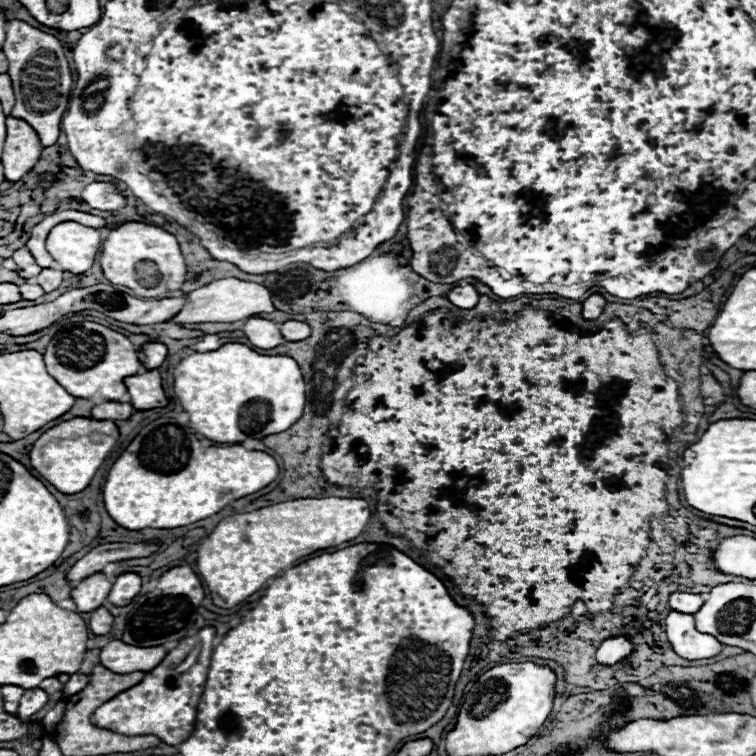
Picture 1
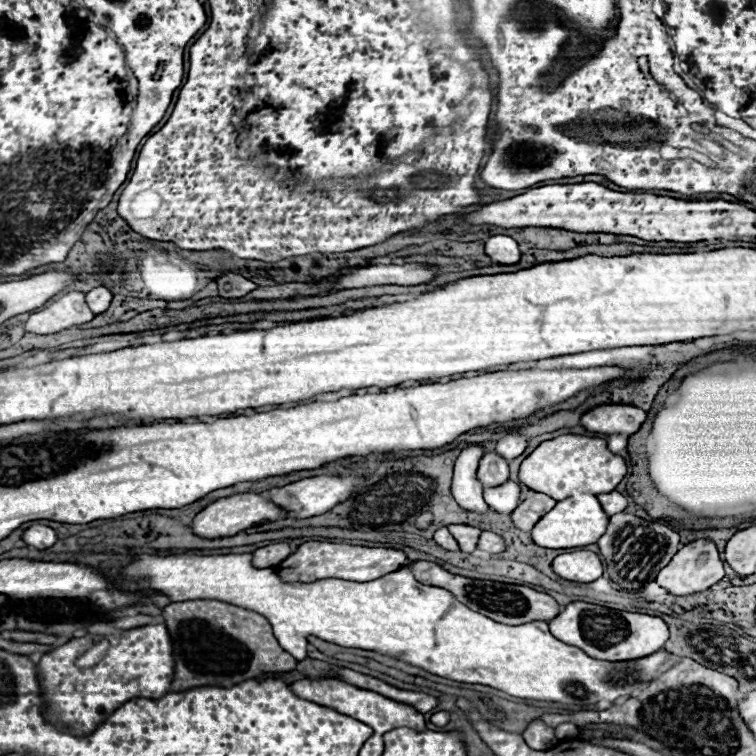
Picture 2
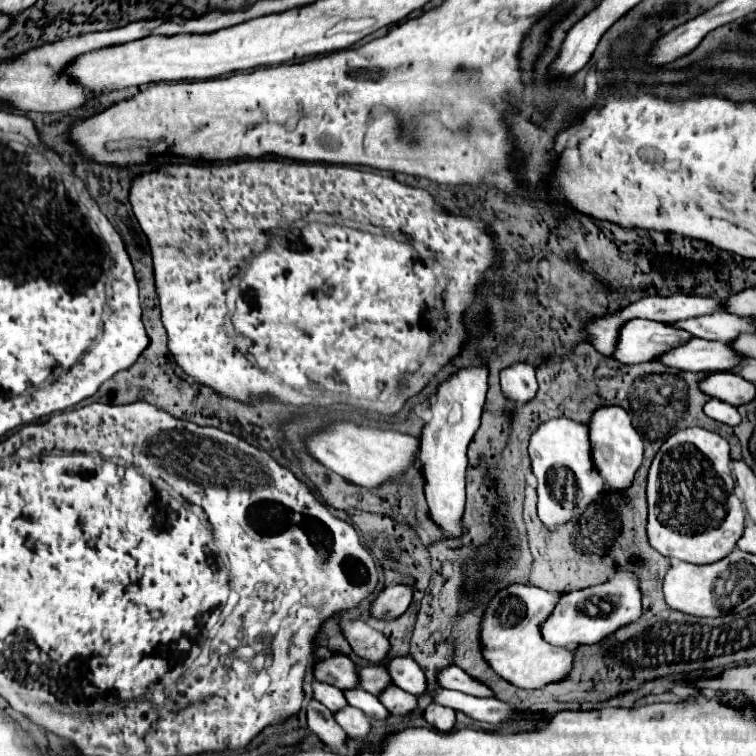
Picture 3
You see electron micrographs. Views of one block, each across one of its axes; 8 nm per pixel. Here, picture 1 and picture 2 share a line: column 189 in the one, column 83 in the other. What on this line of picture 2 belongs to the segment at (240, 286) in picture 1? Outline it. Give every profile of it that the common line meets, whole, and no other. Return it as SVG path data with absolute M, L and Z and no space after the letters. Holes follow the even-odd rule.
M68 292L60 300L40 308L26 322L26 332L54 334L84 322L90 322L94 314L86 306L84 292Z

